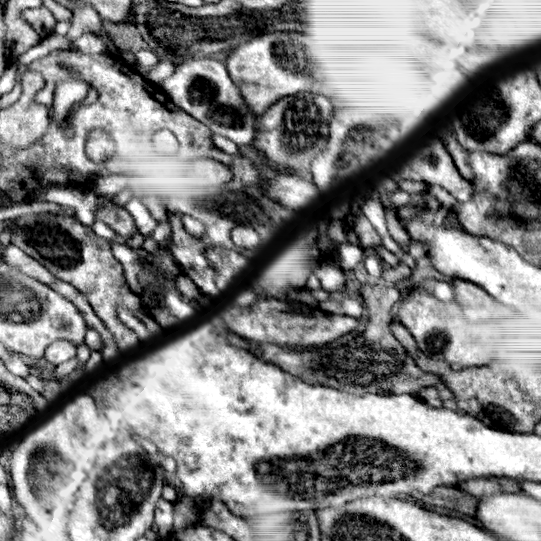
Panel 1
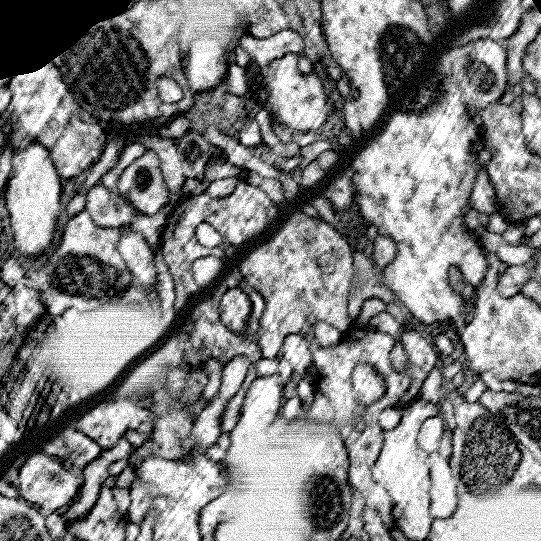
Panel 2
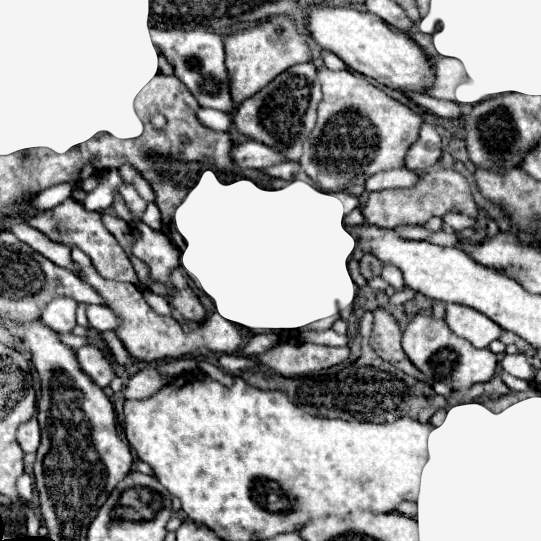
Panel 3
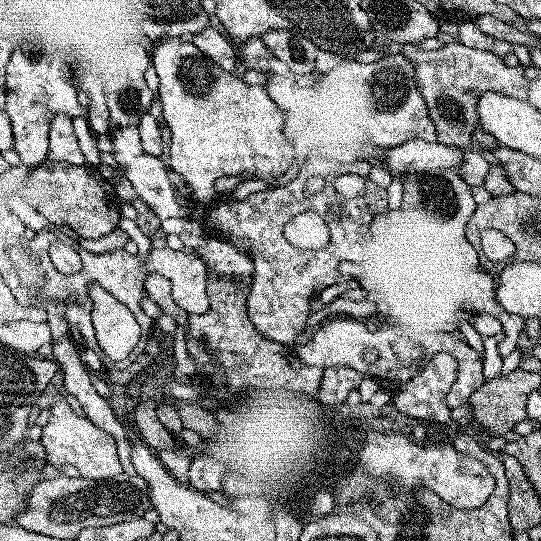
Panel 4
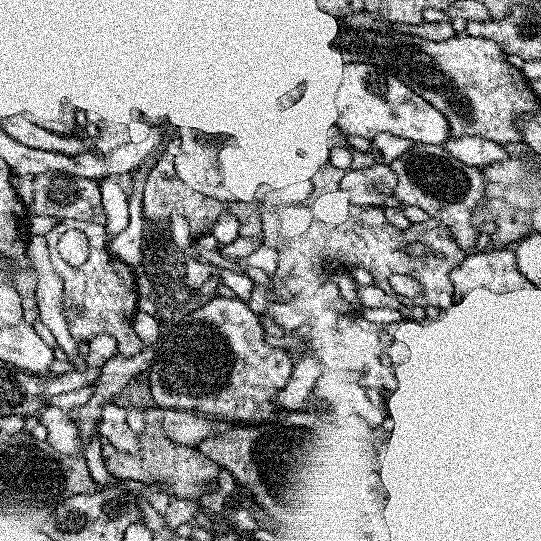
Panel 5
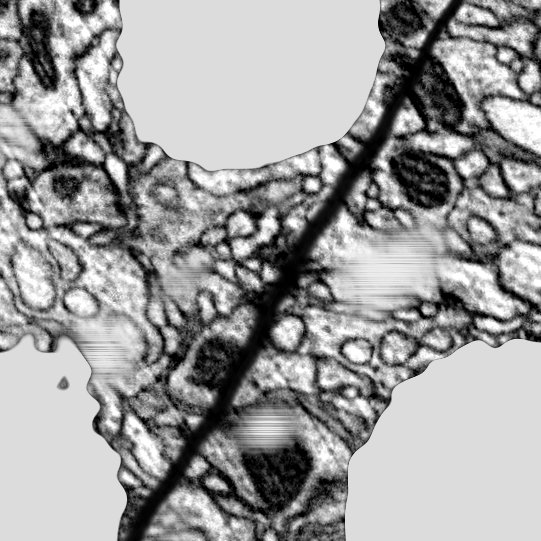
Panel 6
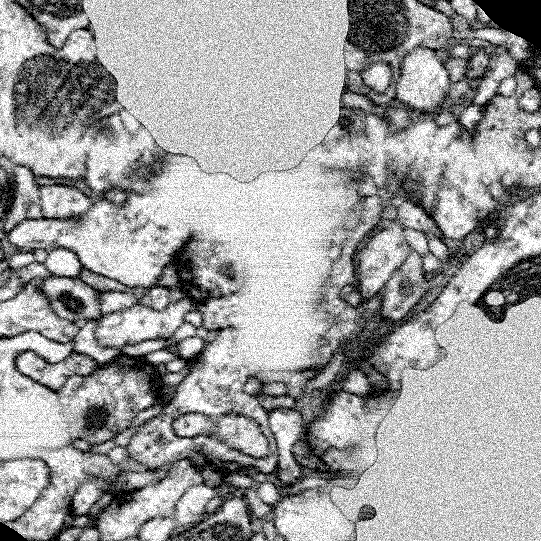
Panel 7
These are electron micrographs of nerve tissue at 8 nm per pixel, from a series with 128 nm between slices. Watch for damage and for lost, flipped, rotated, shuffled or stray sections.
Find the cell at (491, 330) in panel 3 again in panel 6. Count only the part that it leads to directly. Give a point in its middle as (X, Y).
(532, 271)

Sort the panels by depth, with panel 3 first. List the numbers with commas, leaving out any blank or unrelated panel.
3, 1, 2, 7, 4, 6, 5

